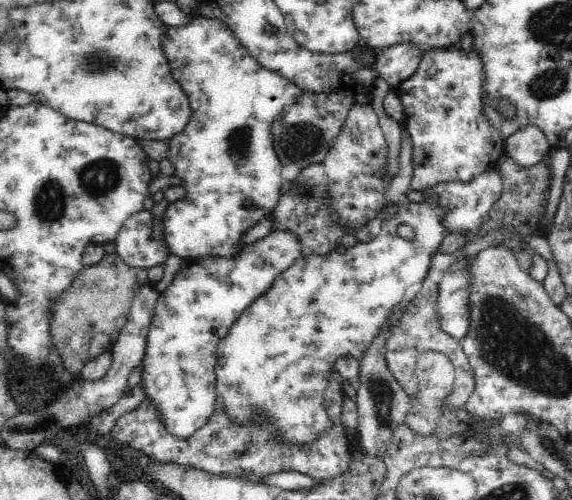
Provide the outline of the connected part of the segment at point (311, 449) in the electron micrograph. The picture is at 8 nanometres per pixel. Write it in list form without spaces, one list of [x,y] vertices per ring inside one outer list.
[[[336,369],[328,373],[326,391],[324,391],[325,415],[330,420],[330,427],[314,439],[310,445],[287,445],[279,439],[281,433],[273,429],[273,417],[258,413],[256,421],[238,425],[229,419],[224,406],[216,393],[216,406],[208,423],[194,431],[190,437],[176,437],[167,432],[157,409],[144,399],[134,411],[122,414],[110,431],[110,436],[127,447],[138,449],[154,464],[175,463],[208,472],[212,475],[242,478],[251,482],[263,483],[263,477],[280,472],[296,472],[309,475],[314,479],[332,479],[348,471],[352,461],[353,442],[343,432],[341,423],[342,398],[344,395],[343,379]]]

